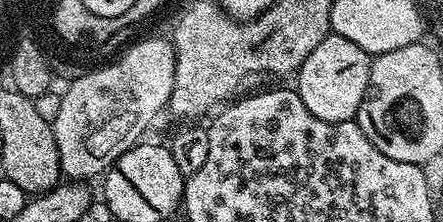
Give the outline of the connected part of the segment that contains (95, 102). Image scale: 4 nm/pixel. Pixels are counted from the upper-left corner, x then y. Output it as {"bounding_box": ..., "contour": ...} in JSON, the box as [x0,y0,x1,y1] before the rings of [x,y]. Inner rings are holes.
{"bounding_box":[51,42,175,180],"contour":[[[165,42],[138,44],[137,50],[125,51],[123,60],[117,62],[117,66],[107,64],[97,71],[72,79],[61,94],[59,112],[51,119],[55,144],[61,157],[62,175],[69,180],[89,180],[85,178],[104,175],[119,160],[119,156],[123,156],[123,152],[142,141],[141,133],[156,120],[160,110],[168,107],[171,96],[169,82],[175,82],[175,61]]]}

